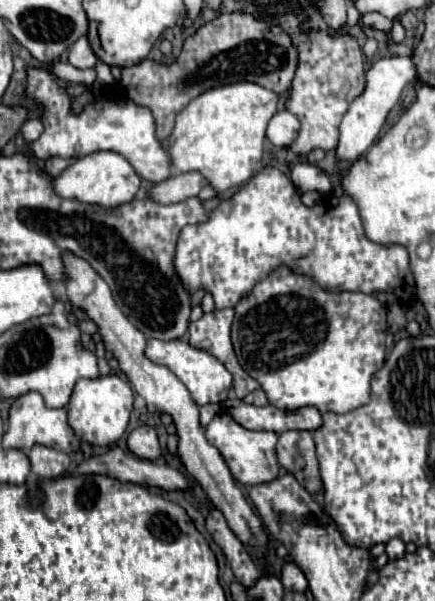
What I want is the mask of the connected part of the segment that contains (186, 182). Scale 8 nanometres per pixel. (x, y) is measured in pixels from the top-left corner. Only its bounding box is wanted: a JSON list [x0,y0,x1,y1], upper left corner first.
[149,172,209,204]

